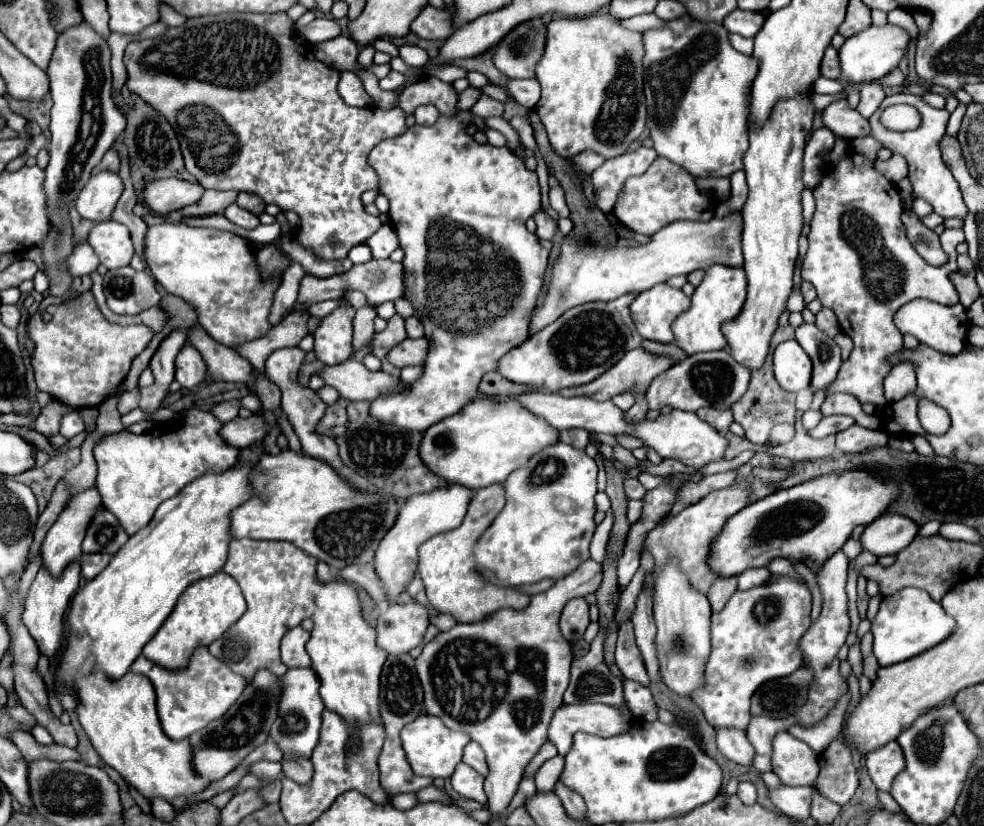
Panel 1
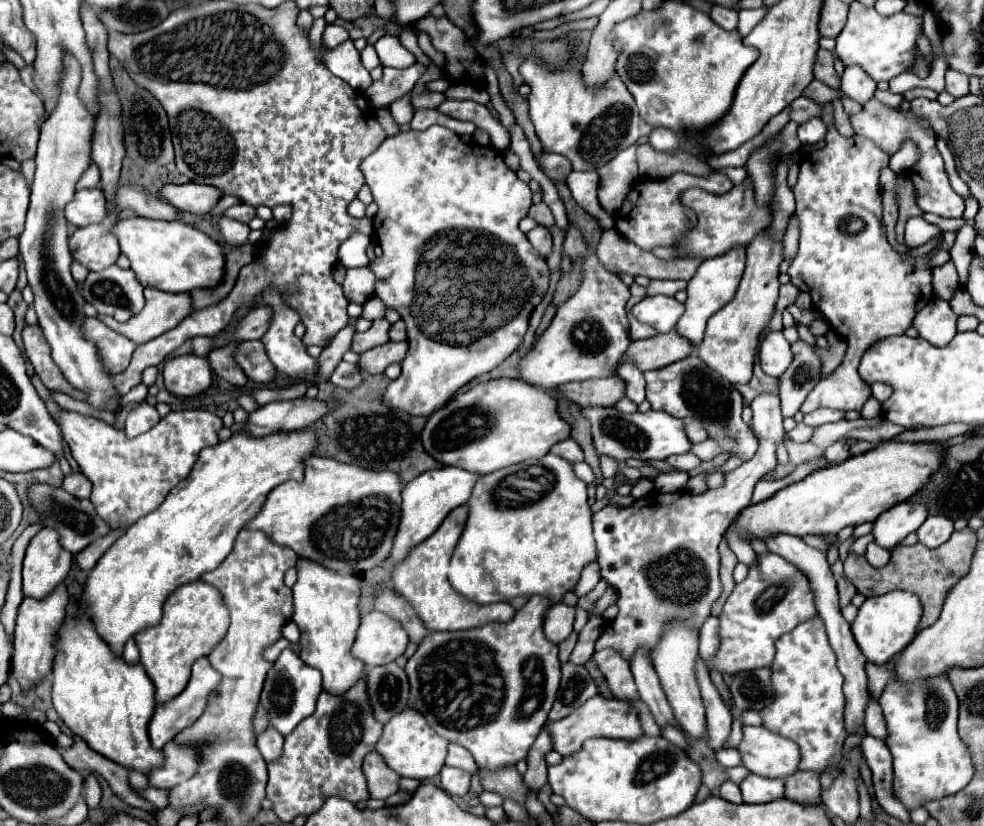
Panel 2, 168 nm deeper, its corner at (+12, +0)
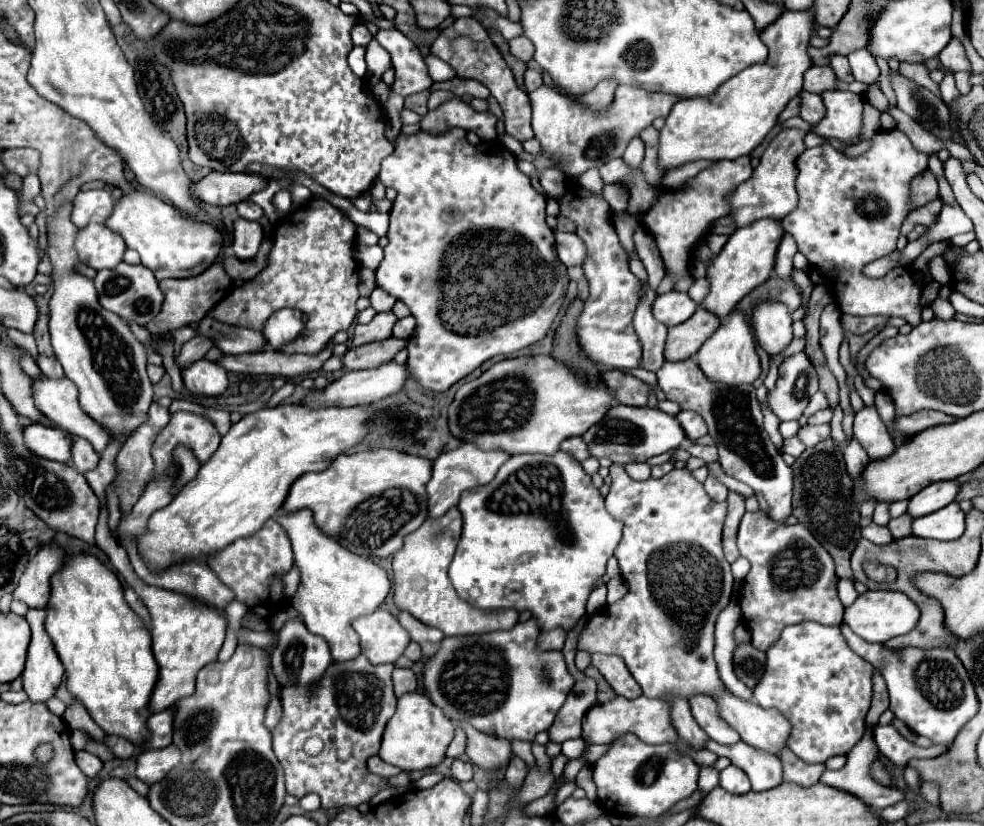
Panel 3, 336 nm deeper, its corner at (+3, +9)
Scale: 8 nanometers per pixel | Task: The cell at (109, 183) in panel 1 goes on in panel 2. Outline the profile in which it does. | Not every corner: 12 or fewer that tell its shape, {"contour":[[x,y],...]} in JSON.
{"contour":[[100,188],[80,190],[66,206],[74,226],[106,218]]}

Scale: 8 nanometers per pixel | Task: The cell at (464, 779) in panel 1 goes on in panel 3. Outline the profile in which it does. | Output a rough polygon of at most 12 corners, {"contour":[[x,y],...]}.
{"contour":[[459,757],[451,765],[455,781],[473,777],[473,763]]}

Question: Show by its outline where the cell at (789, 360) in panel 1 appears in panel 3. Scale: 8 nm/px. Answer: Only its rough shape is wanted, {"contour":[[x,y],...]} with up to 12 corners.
{"contour":[[765,301],[753,311],[759,345],[781,357],[793,339],[791,315]]}

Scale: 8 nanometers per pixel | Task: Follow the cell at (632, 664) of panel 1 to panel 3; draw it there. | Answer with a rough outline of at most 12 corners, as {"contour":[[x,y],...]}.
{"contour":[[595,653],[591,663],[617,695],[643,695],[621,657]]}

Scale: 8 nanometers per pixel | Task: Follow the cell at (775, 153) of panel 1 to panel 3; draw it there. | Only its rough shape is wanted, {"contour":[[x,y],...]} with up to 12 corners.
{"contour":[[735,309],[697,351],[713,381],[761,375],[753,329]]}

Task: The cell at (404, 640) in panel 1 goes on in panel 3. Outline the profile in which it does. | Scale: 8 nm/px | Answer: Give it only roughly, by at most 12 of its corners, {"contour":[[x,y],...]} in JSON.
{"contour":[[383,607],[353,621],[373,665],[395,663],[411,641]]}

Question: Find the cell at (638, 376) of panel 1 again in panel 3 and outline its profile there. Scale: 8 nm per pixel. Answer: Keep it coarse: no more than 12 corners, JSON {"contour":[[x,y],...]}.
{"contour":[[697,309],[669,327],[665,359],[681,361],[699,351],[719,327],[719,317]]}

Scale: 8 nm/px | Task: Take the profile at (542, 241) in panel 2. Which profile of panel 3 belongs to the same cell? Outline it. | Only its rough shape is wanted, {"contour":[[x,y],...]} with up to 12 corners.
{"contour":[[553,231],[559,259],[581,265],[585,245],[575,233]]}

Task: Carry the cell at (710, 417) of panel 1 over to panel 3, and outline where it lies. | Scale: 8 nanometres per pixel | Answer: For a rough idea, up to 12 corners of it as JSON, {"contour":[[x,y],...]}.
{"contour":[[693,411],[677,413],[687,439],[707,435],[707,425]]}

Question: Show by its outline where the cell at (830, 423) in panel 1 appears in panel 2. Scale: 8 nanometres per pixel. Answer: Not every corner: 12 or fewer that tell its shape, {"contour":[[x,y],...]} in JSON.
{"contour":[[800,422],[788,432],[792,442],[808,442],[814,428]]}

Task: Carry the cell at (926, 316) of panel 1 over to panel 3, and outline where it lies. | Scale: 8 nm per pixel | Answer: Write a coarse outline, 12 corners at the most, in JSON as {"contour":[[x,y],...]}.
{"contour":[[937,297],[931,309],[937,319],[955,317],[951,301]]}

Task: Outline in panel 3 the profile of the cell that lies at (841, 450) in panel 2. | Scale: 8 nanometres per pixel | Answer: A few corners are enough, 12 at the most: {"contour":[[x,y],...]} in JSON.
{"contour":[[855,437],[843,449],[851,477],[857,477],[869,461]]}

